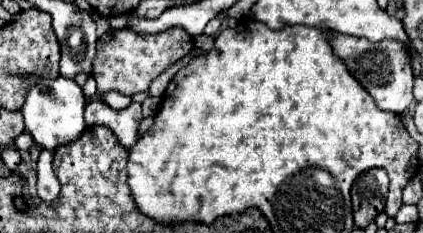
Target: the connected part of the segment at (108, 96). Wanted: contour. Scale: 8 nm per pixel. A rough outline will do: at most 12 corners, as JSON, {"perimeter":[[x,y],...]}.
{"perimeter":[[105,93],[103,101],[113,109],[123,109],[131,103],[129,97],[117,93]]}

